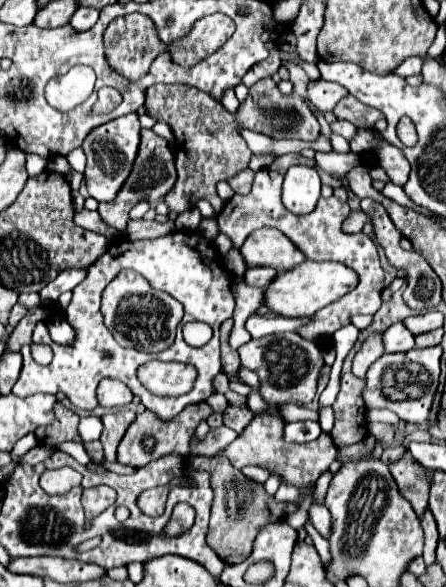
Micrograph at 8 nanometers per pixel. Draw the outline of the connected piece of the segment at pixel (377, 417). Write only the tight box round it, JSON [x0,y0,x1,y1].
[366,409,400,425]

